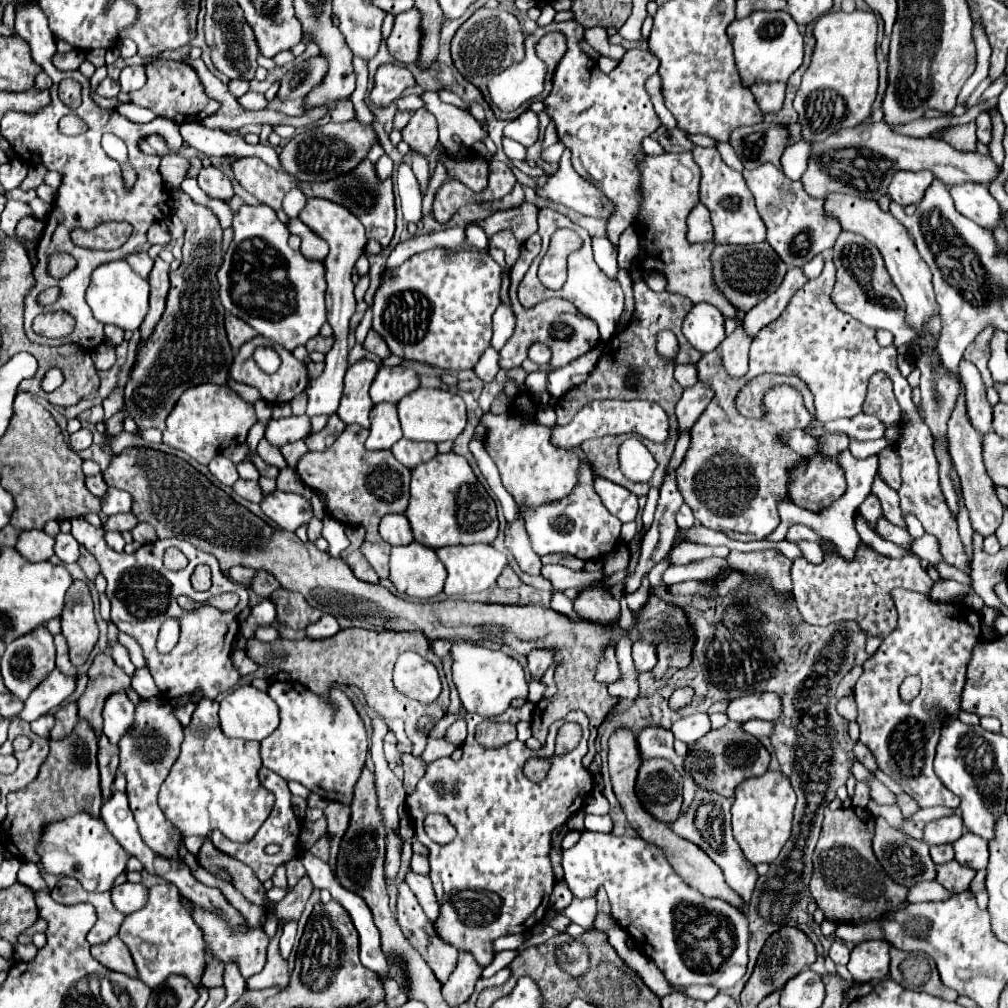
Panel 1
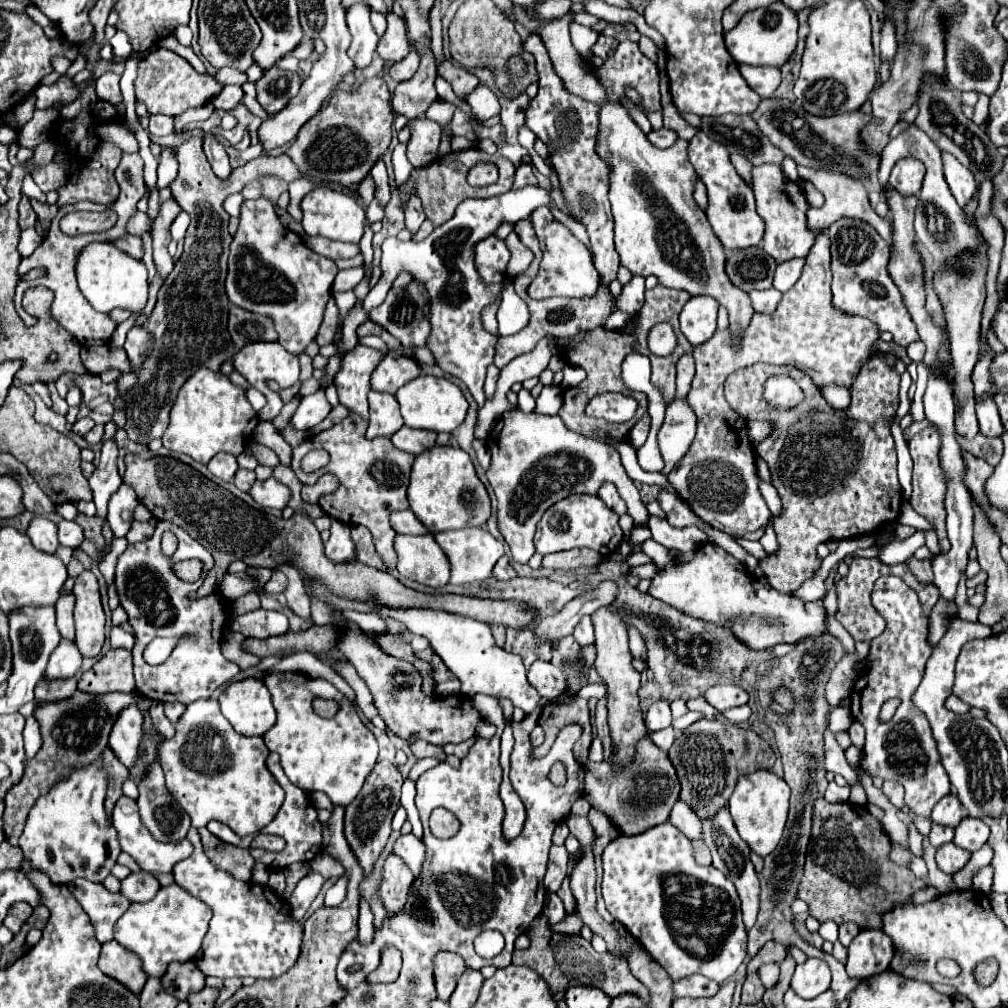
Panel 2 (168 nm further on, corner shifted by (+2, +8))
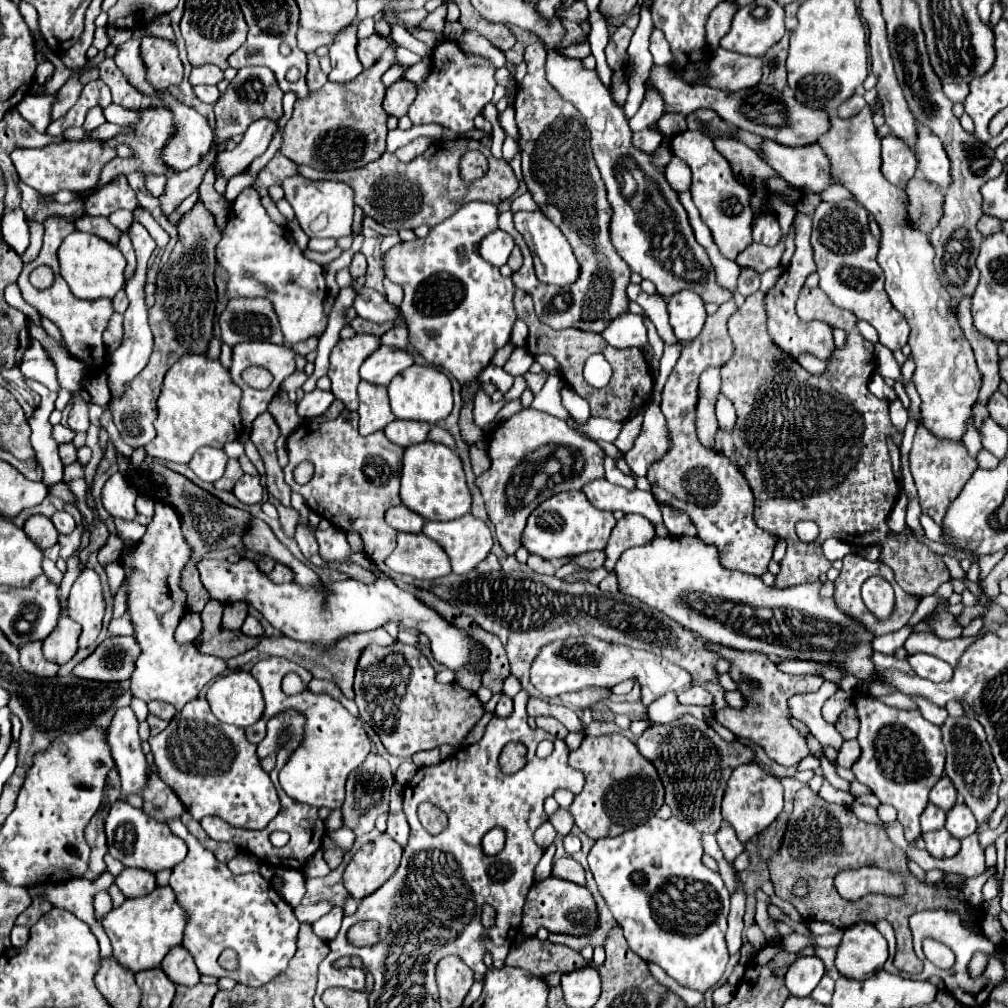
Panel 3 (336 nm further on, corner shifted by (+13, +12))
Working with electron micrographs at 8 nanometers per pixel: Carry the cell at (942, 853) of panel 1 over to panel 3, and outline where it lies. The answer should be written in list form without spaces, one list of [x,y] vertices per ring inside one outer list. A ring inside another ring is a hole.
[[[928,802],[926,810],[922,812],[920,824],[922,824],[924,832],[932,832],[932,830],[944,828],[944,820],[946,820],[946,812],[940,810],[940,808],[936,808],[932,802]]]

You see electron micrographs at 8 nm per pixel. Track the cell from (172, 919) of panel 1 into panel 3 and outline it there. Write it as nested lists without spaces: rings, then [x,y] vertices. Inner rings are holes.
[[[158,886],[152,894],[126,900],[120,908],[110,910],[104,916],[102,926],[104,926],[106,934],[110,936],[116,962],[120,962],[120,966],[124,966],[126,970],[132,970],[136,974],[136,972],[160,966],[160,962],[164,960],[168,950],[182,942],[184,922],[186,922],[184,910],[180,910],[180,906],[176,904],[172,888]]]

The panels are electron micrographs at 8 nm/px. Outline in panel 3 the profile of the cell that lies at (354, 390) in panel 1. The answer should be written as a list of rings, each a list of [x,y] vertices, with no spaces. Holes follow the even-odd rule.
[[[356,334],[354,338],[340,340],[330,354],[328,376],[332,380],[332,394],[344,402],[350,411],[359,405],[356,388],[360,383],[358,368],[360,364],[380,346],[380,338],[368,334]]]

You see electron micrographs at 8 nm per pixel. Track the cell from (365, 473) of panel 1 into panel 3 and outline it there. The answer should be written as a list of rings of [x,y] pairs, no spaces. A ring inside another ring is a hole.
[[[342,410],[340,416],[336,420],[330,422],[304,422],[298,426],[298,430],[294,430],[288,436],[288,456],[290,462],[284,468],[284,476],[286,476],[286,484],[292,488],[292,492],[298,492],[300,496],[304,496],[306,506],[320,514],[322,518],[330,520],[332,526],[344,530],[344,532],[358,532],[364,544],[364,554],[376,564],[382,566],[386,556],[392,554],[392,550],[396,548],[396,530],[392,526],[386,524],[384,514],[390,506],[400,504],[400,476],[402,476],[402,454],[404,448],[392,444],[384,432],[376,432],[370,436],[360,436],[358,432],[358,414],[350,412],[350,410]],[[300,462],[312,462],[314,464],[314,476],[308,484],[298,484],[294,480],[294,468]]]

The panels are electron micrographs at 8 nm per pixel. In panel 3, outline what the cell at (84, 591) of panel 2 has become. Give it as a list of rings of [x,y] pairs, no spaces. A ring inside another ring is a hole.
[[[88,568],[76,578],[68,602],[68,616],[82,626],[80,648],[90,646],[98,638],[104,612],[106,612],[106,602],[100,578],[94,570]]]

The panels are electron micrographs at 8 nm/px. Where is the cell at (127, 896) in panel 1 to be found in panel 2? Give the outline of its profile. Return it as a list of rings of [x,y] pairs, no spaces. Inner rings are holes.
[[[149,872],[129,874],[125,880],[121,880],[121,894],[129,898],[129,902],[147,902],[157,894],[157,890],[159,882]]]

